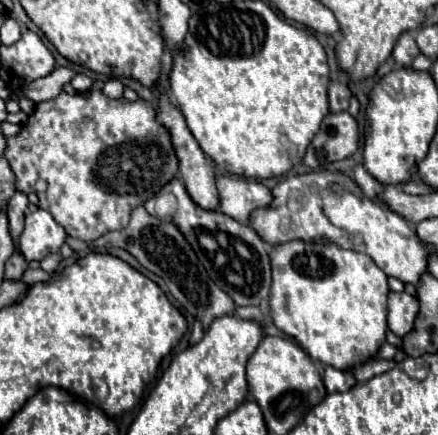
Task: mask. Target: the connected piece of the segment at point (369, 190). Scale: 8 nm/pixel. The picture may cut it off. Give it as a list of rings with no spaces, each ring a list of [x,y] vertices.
[[[357,164],[357,166],[355,166],[353,178],[355,178],[355,182],[359,184],[359,188],[363,190],[363,194],[365,194],[367,198],[371,198],[371,200],[375,200],[375,196],[383,190],[383,184],[377,182],[377,180],[363,168],[363,164]]]

